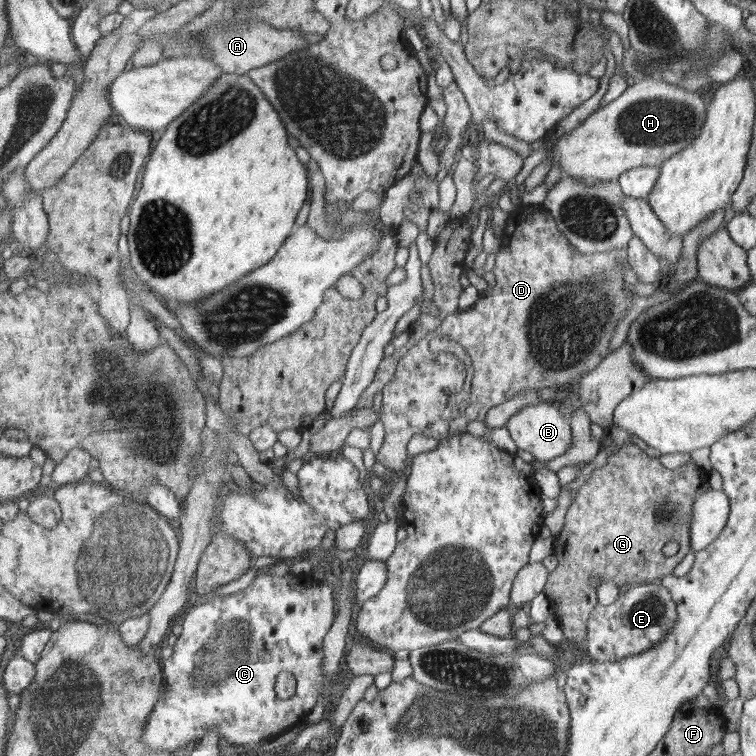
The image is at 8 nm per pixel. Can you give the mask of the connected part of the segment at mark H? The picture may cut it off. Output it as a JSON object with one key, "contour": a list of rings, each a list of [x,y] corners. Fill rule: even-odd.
{"contour":[[[647,77],[628,87],[617,99],[589,116],[577,128],[563,135],[548,152],[552,165],[559,165],[564,176],[583,180],[611,181],[633,168],[659,167],[688,148],[700,135],[706,120],[705,104],[698,92],[663,78]]]}

